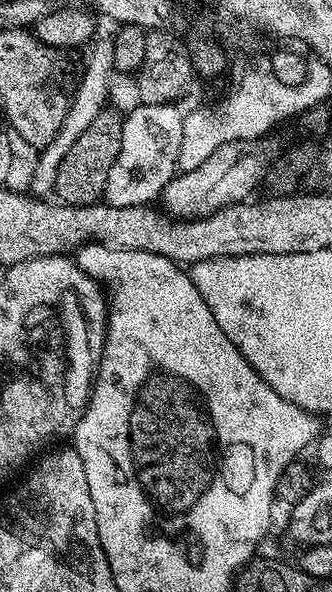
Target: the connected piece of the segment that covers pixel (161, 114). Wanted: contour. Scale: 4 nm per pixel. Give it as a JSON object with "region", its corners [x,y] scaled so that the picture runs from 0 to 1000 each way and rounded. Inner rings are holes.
{"region":[[[416,174],[407,179],[389,194],[370,199],[367,247],[331,282],[313,321],[316,341],[343,351],[443,348],[467,341],[536,289],[557,196],[551,186],[542,188],[539,179],[521,174]]]}

